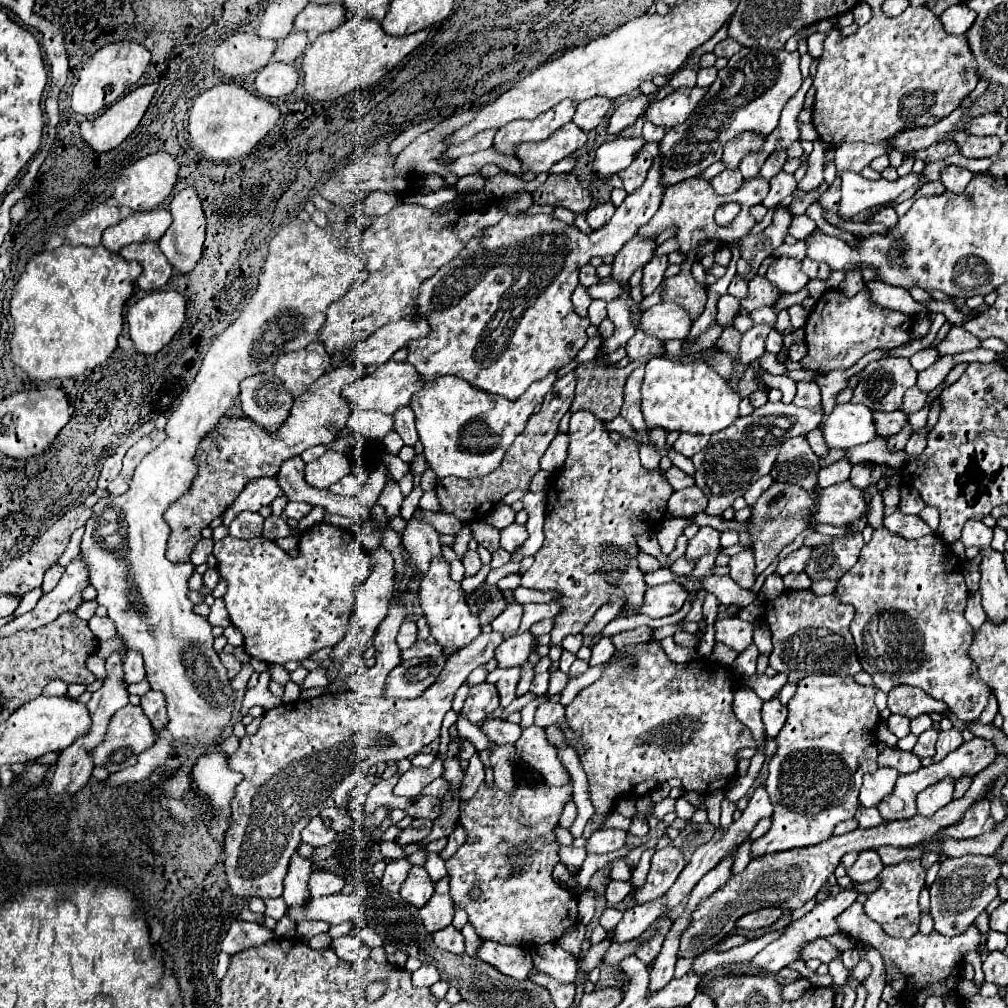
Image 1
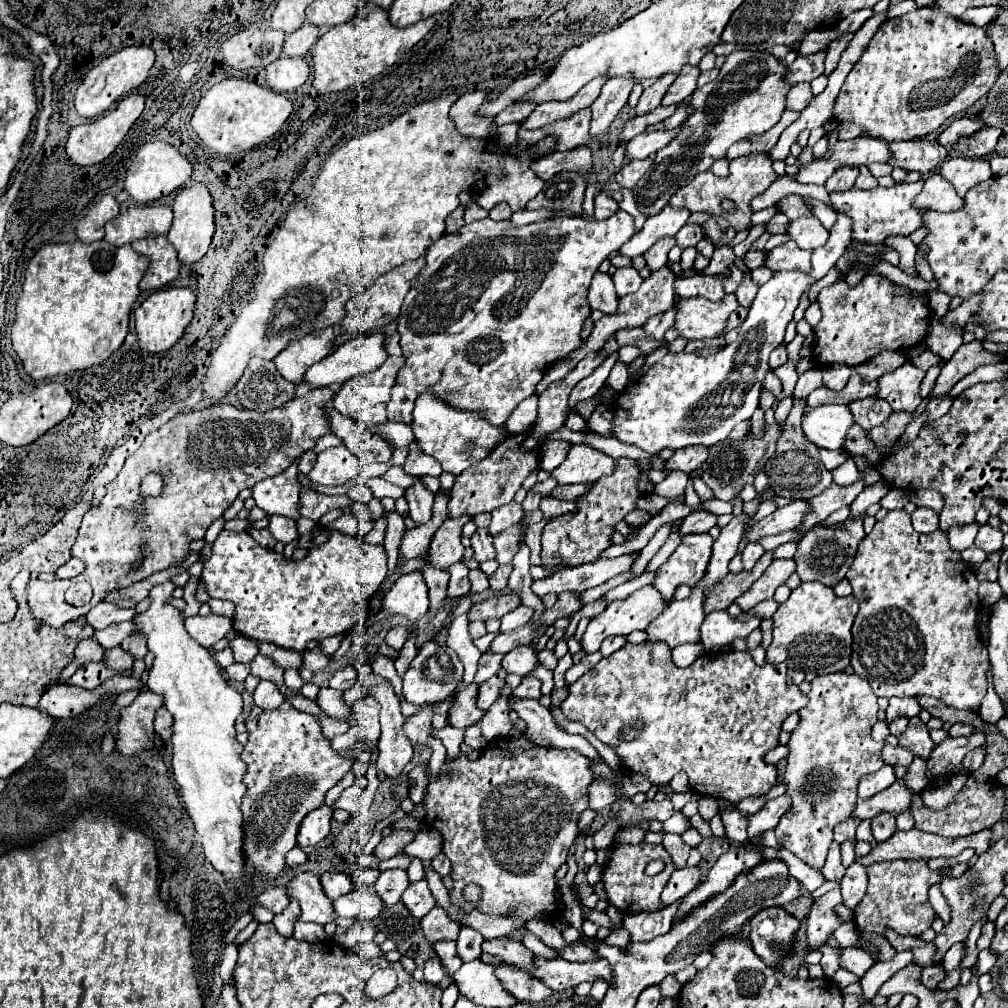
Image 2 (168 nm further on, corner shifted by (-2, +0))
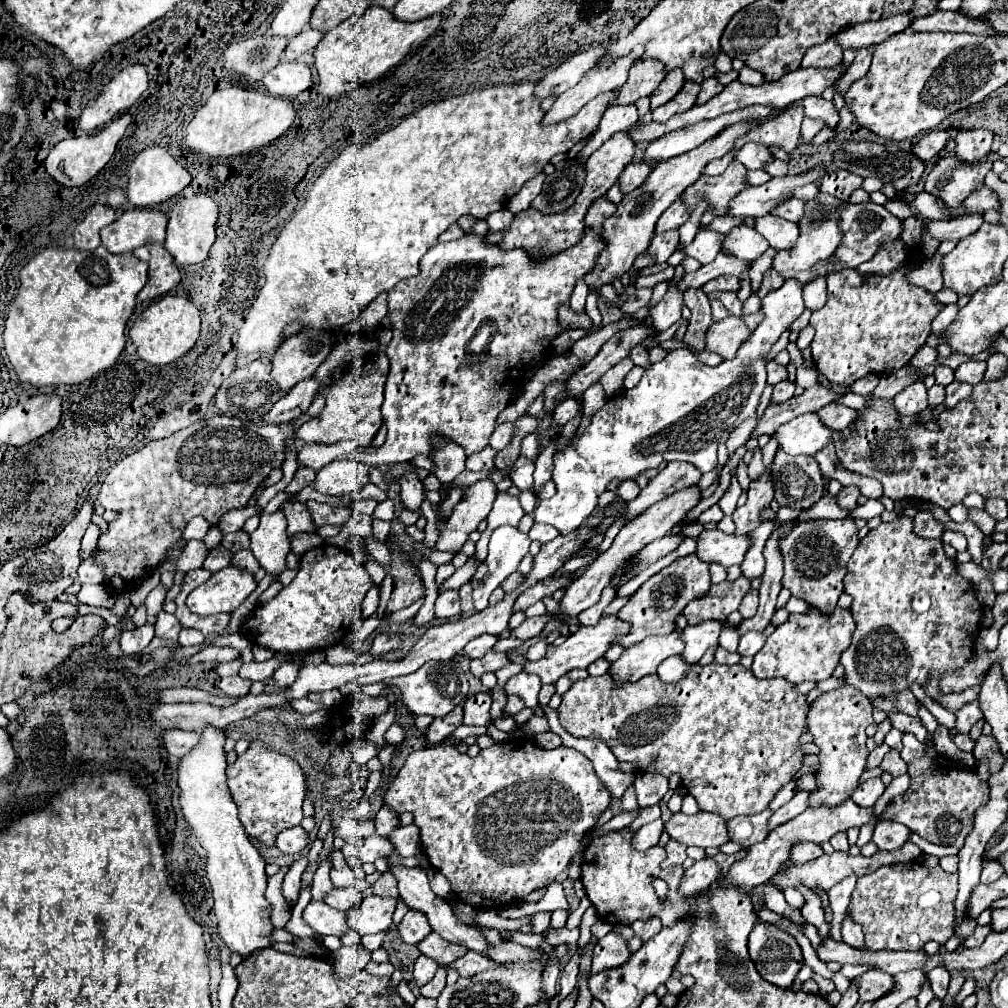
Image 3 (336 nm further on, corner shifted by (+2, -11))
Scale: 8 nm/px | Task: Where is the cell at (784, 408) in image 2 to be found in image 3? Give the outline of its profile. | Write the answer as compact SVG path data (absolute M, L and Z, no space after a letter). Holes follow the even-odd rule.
M771 436L770 441L762 448L762 460L766 467L769 467L773 462L774 456L778 449L778 442Z

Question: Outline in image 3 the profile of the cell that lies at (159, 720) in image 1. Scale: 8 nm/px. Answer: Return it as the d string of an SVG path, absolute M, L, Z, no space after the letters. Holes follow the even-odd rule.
M164 730L162 734L164 738L164 748L168 754L182 758L188 750L194 748L194 744L198 742L198 734L196 732L186 732L186 730Z

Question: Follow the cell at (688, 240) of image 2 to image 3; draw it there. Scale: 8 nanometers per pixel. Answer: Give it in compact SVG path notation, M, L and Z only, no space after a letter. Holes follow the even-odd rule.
M700 202L700 204L696 206L696 210L690 214L688 222L684 222L684 224L678 228L678 232L680 232L680 244L682 244L682 246L688 246L690 240L692 240L692 238L696 236L696 232L700 230L700 218L702 218L706 206L708 206L706 202Z

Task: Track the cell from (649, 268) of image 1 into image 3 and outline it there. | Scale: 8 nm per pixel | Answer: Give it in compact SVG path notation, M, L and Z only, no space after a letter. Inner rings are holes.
M676 230L670 234L656 234L652 238L646 254L652 256L656 264L664 264L670 258L670 254L676 250L676 246L678 246L678 232Z

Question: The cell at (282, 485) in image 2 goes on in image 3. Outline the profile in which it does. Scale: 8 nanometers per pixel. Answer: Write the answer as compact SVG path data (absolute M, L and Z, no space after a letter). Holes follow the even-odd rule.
M284 502L280 506L280 510L284 512L286 520L288 520L288 534L298 534L298 532L314 532L316 526L312 524L310 512L306 510L306 506L302 502Z

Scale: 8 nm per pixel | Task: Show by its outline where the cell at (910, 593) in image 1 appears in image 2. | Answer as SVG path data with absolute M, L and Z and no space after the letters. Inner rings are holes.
M898 509L898 511L888 511L888 515L882 519L882 521L876 521L874 529L862 539L862 543L858 545L858 553L854 557L854 563L852 567L848 569L846 573L846 579L850 581L852 589L854 589L854 597L858 599L860 603L860 611L854 619L854 625L852 625L852 659L850 659L850 665L854 669L856 675L868 679L868 683L872 685L874 693L878 697L918 697L918 695L928 695L928 697L936 697L940 701L944 701L946 705L954 707L954 709L966 709L966 711L974 711L980 707L984 695L986 695L986 689L988 689L988 653L986 653L986 647L982 645L980 641L980 633L978 633L978 613L980 613L980 599L978 599L978 579L976 579L976 573L972 567L968 567L962 559L960 559L960 553L954 551L948 543L948 537L944 531L936 529L934 533L930 535L922 535L922 533L916 533L912 523L910 523L910 515L904 511L904 509Z

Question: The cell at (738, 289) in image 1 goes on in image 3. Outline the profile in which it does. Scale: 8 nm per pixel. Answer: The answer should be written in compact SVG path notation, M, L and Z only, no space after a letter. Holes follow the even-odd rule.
M730 314L724 320L716 320L708 326L706 348L710 352L720 354L724 360L734 358L738 346L746 340L746 334L750 334L750 330L742 322L742 318L736 318Z

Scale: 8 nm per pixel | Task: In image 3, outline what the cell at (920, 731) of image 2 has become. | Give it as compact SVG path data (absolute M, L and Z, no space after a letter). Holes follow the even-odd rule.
M904 734L902 744L904 748L900 754L902 760L908 762L908 774L912 778L912 784L904 796L894 798L892 806L884 810L880 818L896 820L932 844L954 846L960 850L966 836L974 828L976 810L986 806L986 802L990 800L988 782L982 782L974 770L962 770L962 766L936 768L938 754L926 750L926 746L918 742L914 734Z

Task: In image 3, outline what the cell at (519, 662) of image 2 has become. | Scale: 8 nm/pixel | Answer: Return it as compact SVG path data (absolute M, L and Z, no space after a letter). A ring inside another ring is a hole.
M518 672L516 676L512 676L508 682L506 682L506 692L508 694L516 694L520 696L528 708L534 708L538 710L538 692L542 688L540 684L540 678L534 676L534 674L528 674L528 672Z

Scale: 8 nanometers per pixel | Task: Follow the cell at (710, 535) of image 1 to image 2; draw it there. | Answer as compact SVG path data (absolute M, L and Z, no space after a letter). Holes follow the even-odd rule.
M708 533L682 537L682 543L658 569L656 579L652 581L654 589L658 589L662 599L672 601L674 591L680 585L694 587L702 579L712 555L712 543L714 541Z

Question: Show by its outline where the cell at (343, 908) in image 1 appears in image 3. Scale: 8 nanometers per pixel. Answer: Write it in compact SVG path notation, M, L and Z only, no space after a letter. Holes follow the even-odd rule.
M374 894L362 898L362 902L358 902L358 906L354 906L346 918L350 922L350 926L354 926L358 930L360 936L368 936L368 934L378 934L384 932L390 924L392 924L392 914L396 908L396 900L394 898L378 898Z

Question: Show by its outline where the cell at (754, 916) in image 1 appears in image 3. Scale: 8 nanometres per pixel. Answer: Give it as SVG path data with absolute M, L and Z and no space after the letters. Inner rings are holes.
M758 922L748 940L750 958L760 976L780 988L790 988L802 968L802 950L798 942L782 928Z

